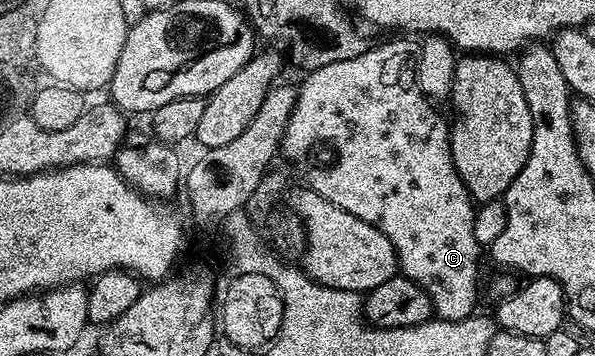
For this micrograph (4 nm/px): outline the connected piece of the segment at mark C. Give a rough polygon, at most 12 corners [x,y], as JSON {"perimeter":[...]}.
{"perimeter":[[406,37],[318,67],[280,144],[437,318],[478,303],[476,203]]}

